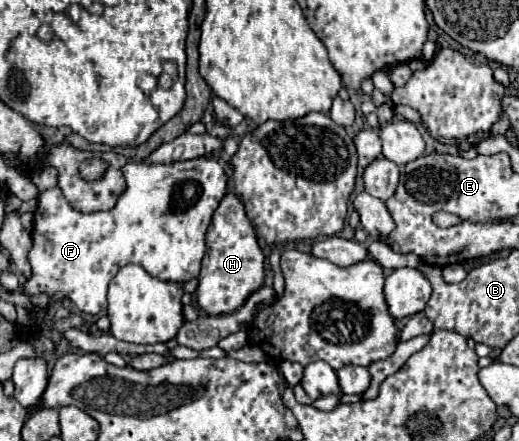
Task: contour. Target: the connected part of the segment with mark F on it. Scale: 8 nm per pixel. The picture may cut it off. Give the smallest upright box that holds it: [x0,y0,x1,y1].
[21,158,227,314]

